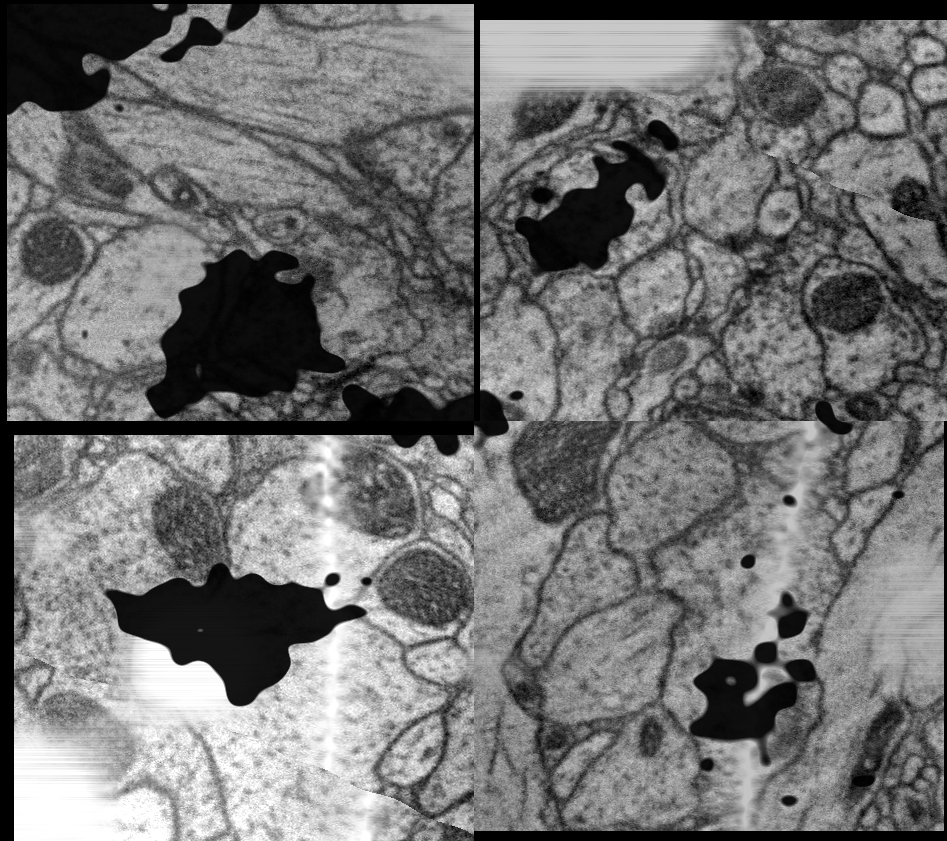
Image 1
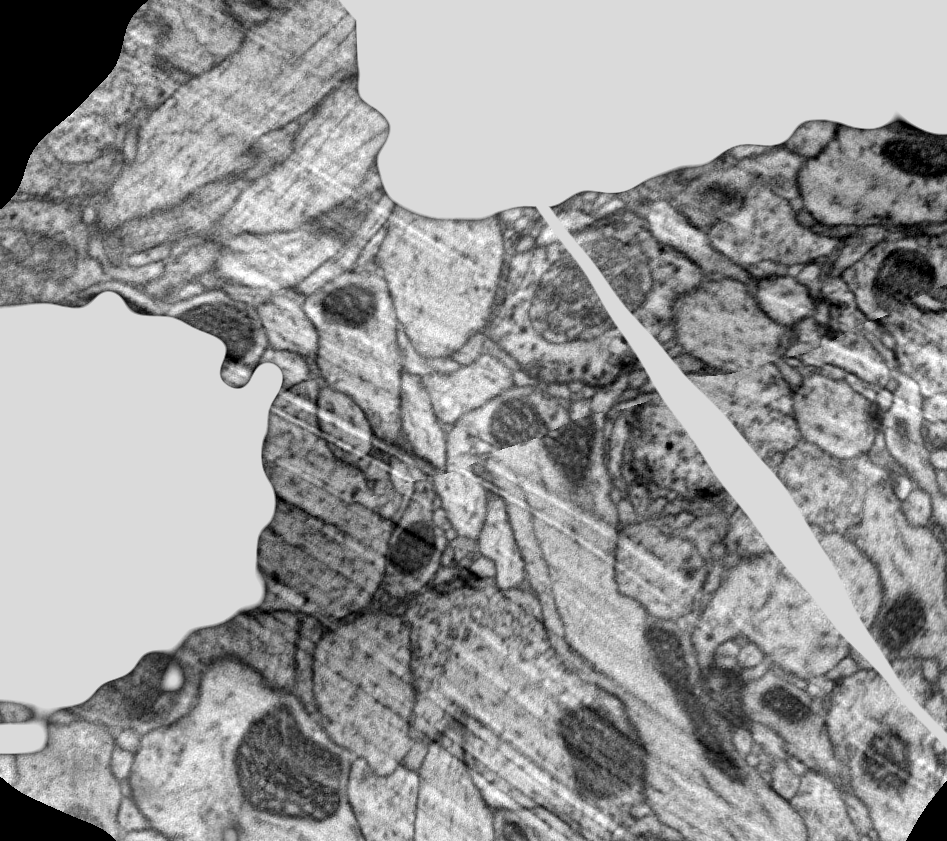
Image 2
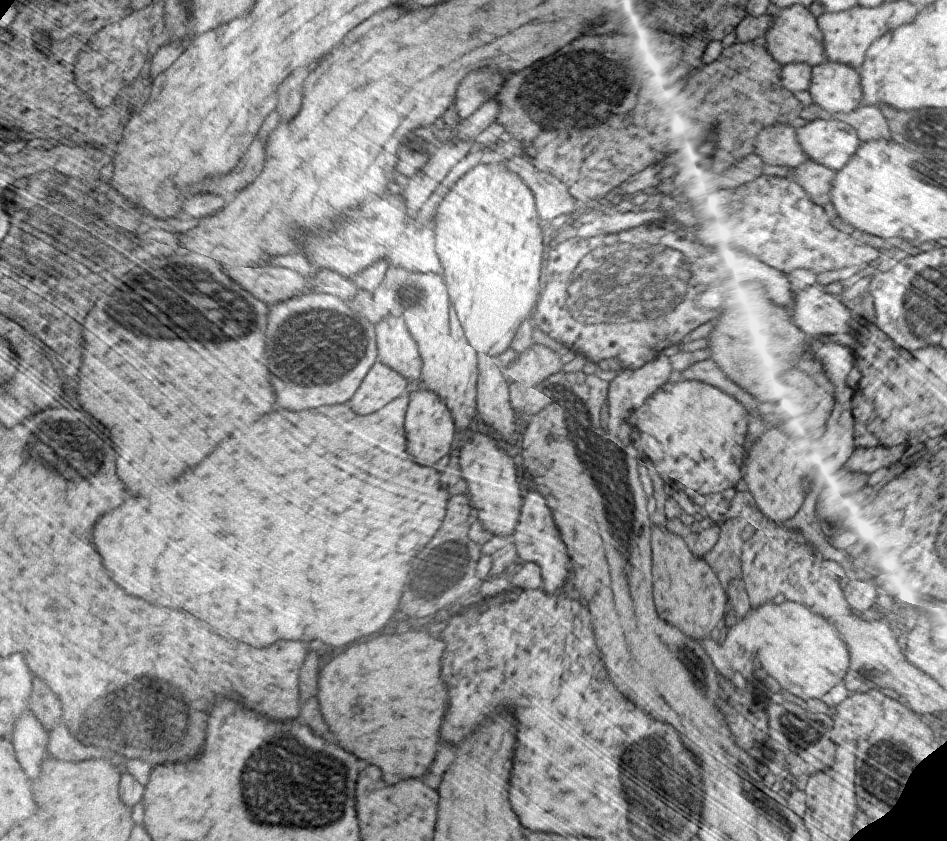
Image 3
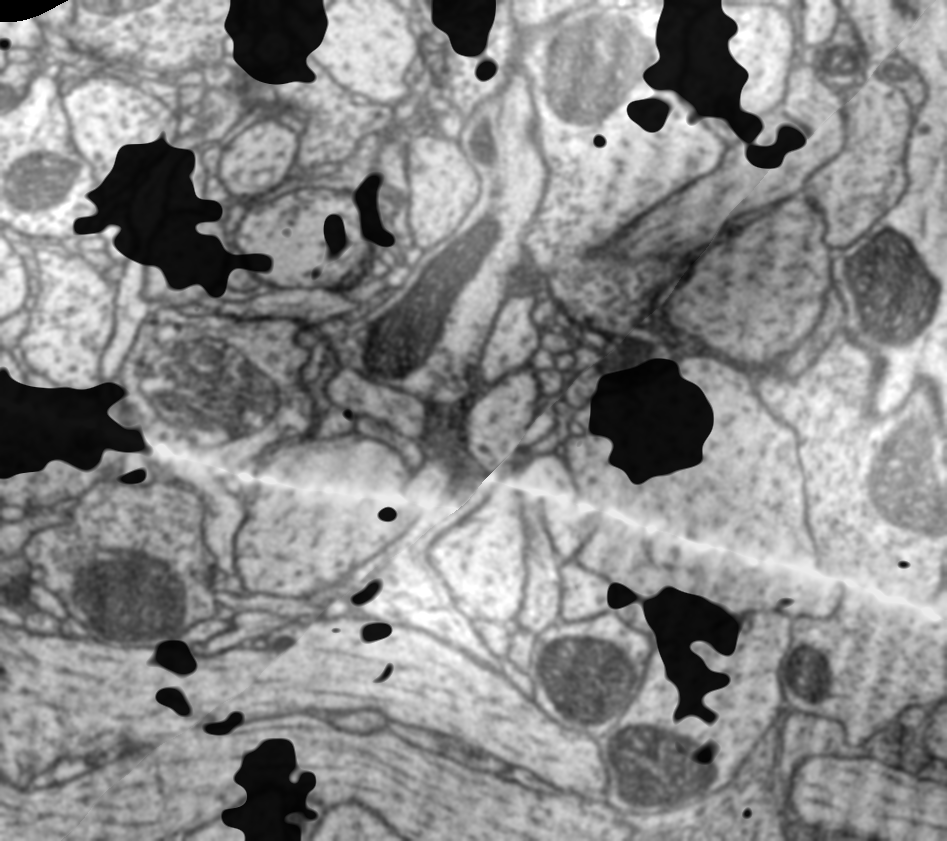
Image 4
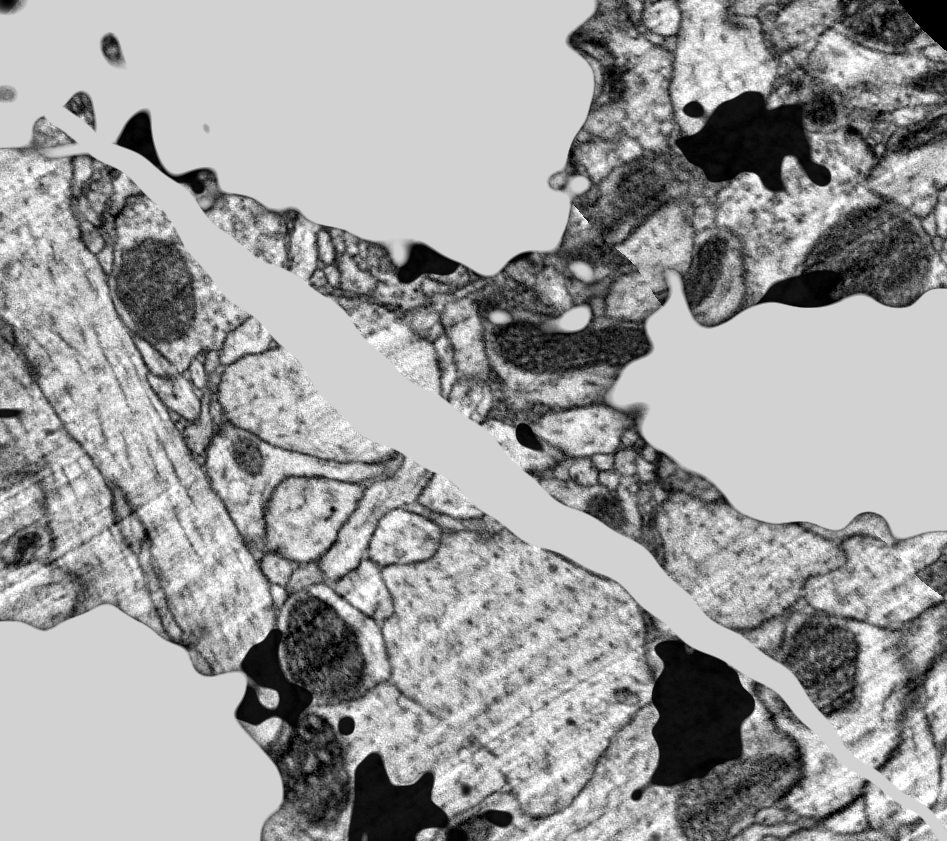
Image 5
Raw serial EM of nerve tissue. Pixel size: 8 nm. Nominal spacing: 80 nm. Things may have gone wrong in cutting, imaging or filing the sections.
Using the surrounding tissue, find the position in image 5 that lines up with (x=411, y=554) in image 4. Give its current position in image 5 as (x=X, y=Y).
(x=278, y=468)

